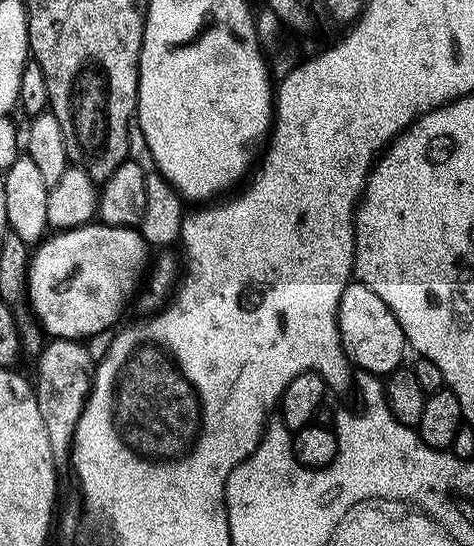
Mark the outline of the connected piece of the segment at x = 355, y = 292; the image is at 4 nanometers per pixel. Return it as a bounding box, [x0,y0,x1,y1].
[337,280,408,376]

